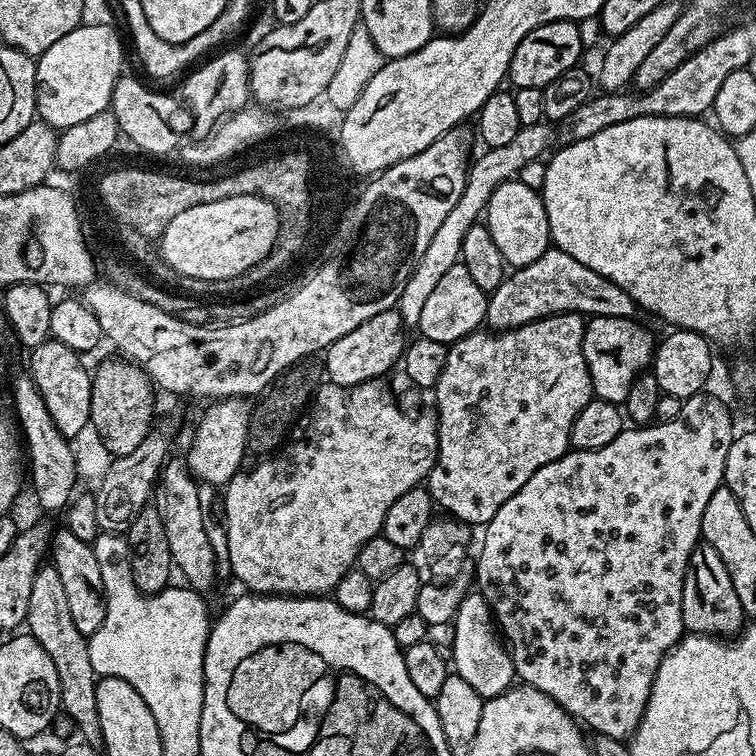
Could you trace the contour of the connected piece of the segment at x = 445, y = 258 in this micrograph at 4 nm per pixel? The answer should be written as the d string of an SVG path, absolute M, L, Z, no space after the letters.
M545 120L532 126L521 125L513 141L506 142L503 146L485 149L484 153L471 161L466 186L463 188L462 197L458 198L458 206L454 206L454 209L446 214L445 221L438 226L437 233L431 238L430 245L426 246L425 253L419 259L410 281L403 287L396 309L407 329L414 330L419 327L423 305L428 295L435 289L435 284L439 283L439 279L447 270L459 263L462 240L466 236L466 231L470 230L470 226L476 224L487 211L490 196L497 186L517 177L526 164L541 159L551 149L550 144L554 134L552 128L553 125Z

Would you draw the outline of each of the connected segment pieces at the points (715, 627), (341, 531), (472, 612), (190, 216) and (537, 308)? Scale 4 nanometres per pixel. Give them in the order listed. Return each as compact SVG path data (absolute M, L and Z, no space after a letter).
M703 542L694 546L686 566L682 582L682 622L689 633L717 638L735 637L746 624L742 602L738 602L734 582L730 582L730 573L722 558L718 558L718 550Z
M367 380L354 386L338 386L331 382L321 383L316 390L316 395L312 397L310 411L303 424L304 429L301 430L297 440L289 439L275 454L261 459L257 468L252 468L249 472L247 470L237 472L236 477L223 489L224 516L228 519L228 564L232 567L233 574L248 587L245 589L252 594L327 597L336 589L340 579L356 568L356 559L362 546L366 546L370 538L383 533L386 510L390 510L390 506L394 506L396 499L402 498L406 490L421 487L427 481L430 470L438 458L438 426L435 415L431 411L420 412L417 416L403 412L396 405L391 390L380 380Z
M472 590L469 596L467 593L461 599L456 611L456 619L451 625L450 631L452 631L452 656L450 652L450 660L454 665L455 675L466 678L466 682L470 682L470 686L474 686L474 690L478 690L478 694L485 698L497 696L505 692L507 688L513 687L517 675L516 667L512 664L512 655L508 653L505 641L498 631L498 625L492 614L492 607L484 601L479 591Z
M239 196L182 210L158 238L158 255L178 274L203 280L233 280L265 260L280 238L280 211L261 196Z
M550 246L542 258L530 262L530 266L509 271L504 281L490 293L486 324L496 332L508 332L511 328L526 326L535 320L563 312L579 312L585 318L605 316L626 319L635 317L638 307L634 298L630 298L618 282L602 278L598 270L590 270L590 266L582 266L578 258L570 258L570 254L562 249Z

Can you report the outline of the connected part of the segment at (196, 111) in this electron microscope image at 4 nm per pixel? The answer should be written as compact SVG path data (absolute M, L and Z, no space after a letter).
M221 51L219 54L216 54L221 54L221 56L213 55L211 58L205 59L203 63L193 67L191 71L183 77L183 80L185 79L184 100L188 103L189 110L192 111L193 137L203 138L209 136L212 129L215 128L225 116L231 116L232 113L240 111L241 108L249 103L249 57L247 55L243 56L240 52L223 52L224 51Z

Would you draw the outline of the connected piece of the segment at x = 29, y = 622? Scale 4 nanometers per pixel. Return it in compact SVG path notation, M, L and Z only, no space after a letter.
M44 564L36 571L30 599L27 602L25 627L49 654L58 673L60 707L76 724L81 741L95 750L104 745L97 708L97 675L90 663L87 637L75 626L60 574L52 564Z

